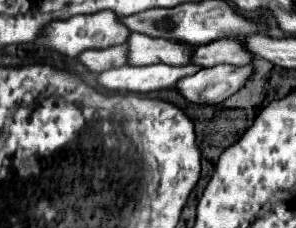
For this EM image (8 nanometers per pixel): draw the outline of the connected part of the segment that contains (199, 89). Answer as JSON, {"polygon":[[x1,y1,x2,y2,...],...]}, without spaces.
{"polygon":[[219,64,201,68,193,76,185,76,175,84,175,90,193,104,219,104,235,94,251,76,251,66]]}

